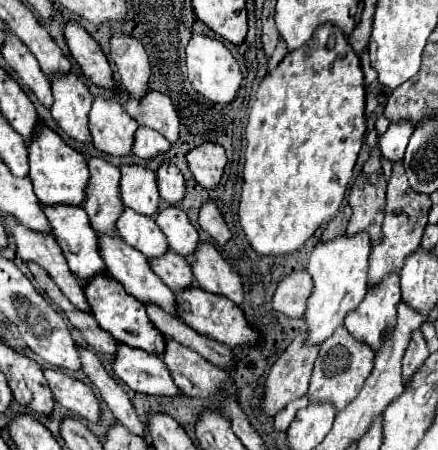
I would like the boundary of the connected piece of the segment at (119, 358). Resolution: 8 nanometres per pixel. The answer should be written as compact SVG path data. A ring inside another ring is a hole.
M117 342L117 352L113 358L113 372L131 390L159 396L173 396L179 388L173 384L169 370L163 366L161 356L127 348L127 344Z

